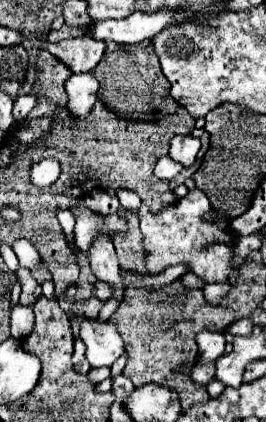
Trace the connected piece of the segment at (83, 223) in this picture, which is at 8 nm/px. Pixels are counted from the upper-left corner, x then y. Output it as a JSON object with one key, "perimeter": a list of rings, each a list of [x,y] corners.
{"perimeter":[[[83,199],[75,201],[75,207],[71,207],[71,213],[77,219],[75,225],[75,245],[81,253],[89,253],[91,243],[99,239],[101,235],[107,235],[109,239],[115,239],[115,235],[127,233],[127,219],[121,215],[97,215],[89,207],[85,207]]]}

